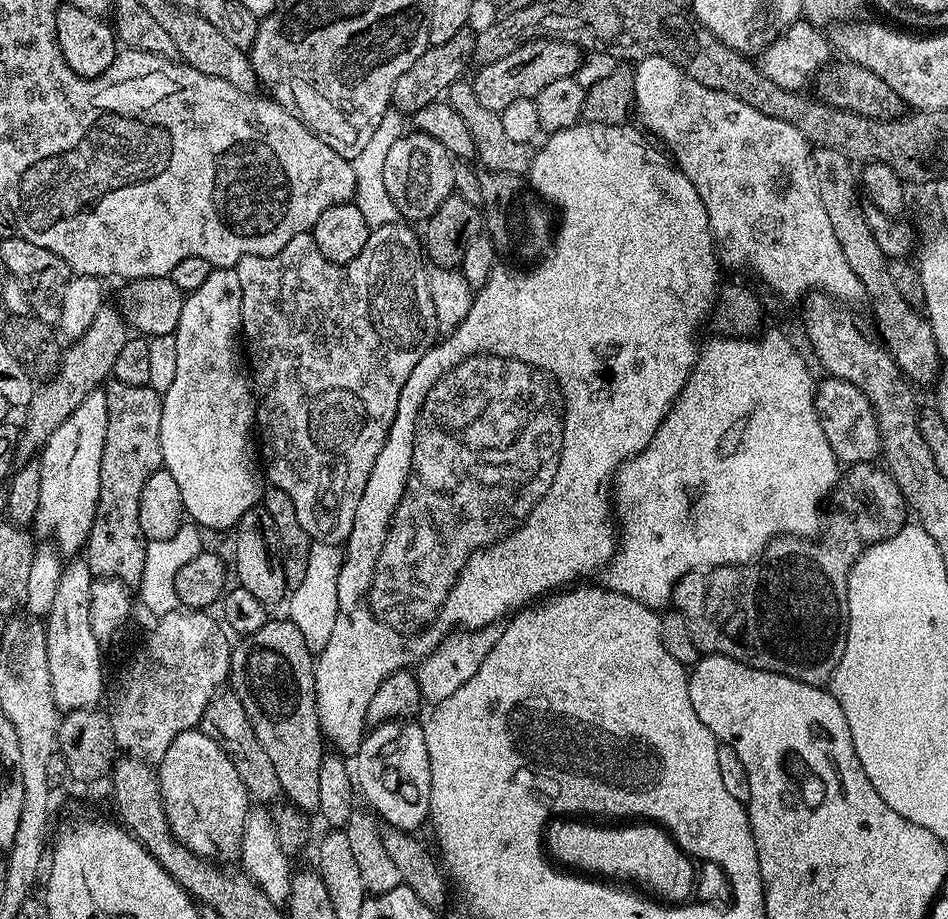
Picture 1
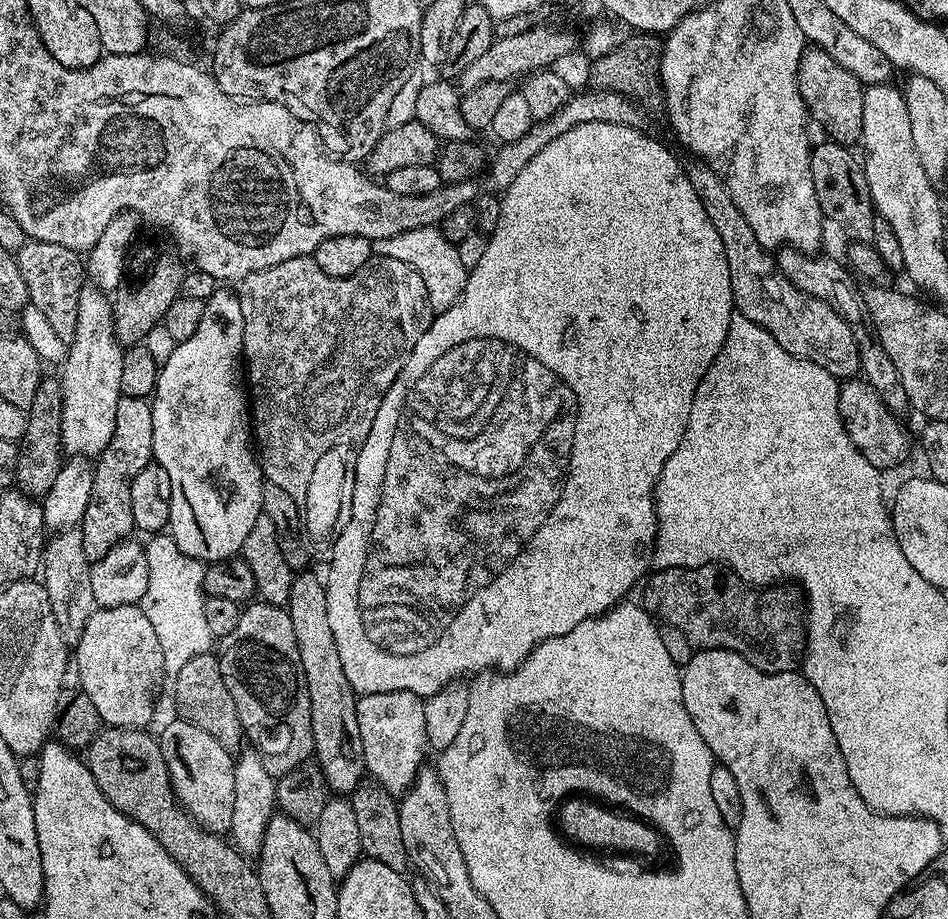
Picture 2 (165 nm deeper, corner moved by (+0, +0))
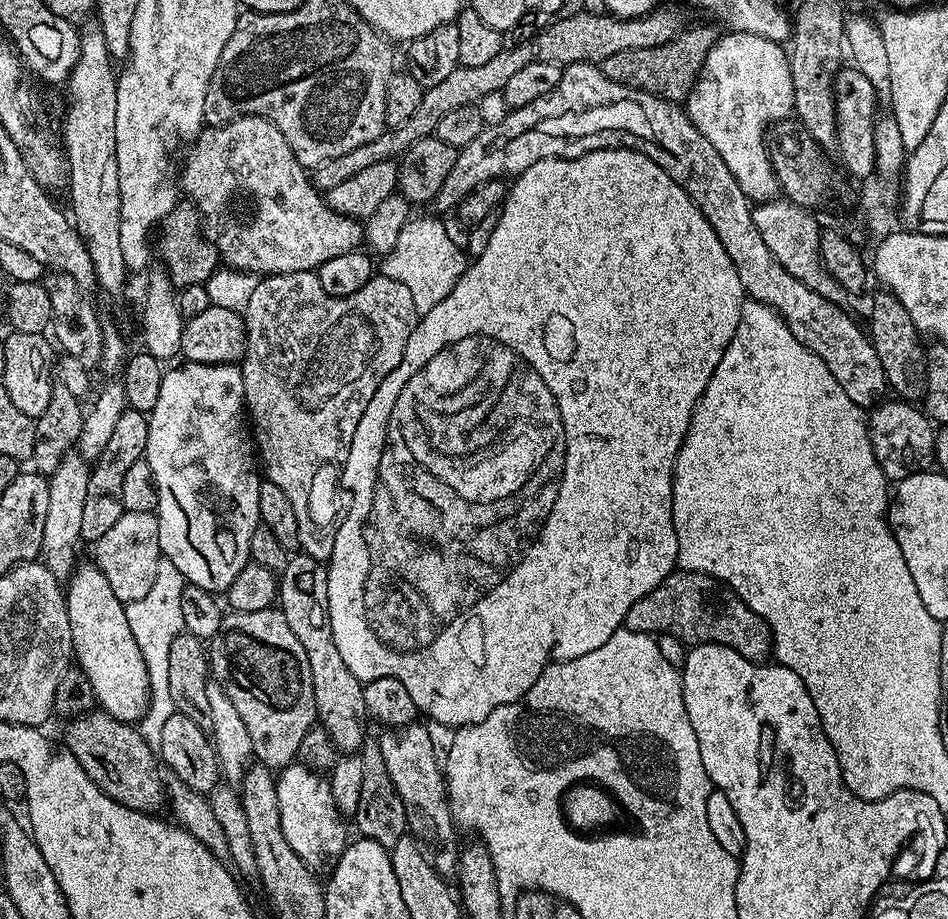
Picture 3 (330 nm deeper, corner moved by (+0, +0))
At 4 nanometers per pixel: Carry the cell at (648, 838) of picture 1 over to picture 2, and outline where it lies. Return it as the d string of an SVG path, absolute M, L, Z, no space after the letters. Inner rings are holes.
M592 798L565 799L558 809L558 828L563 835L565 832L569 836L567 839L573 845L605 848L608 852L629 852L632 856L652 856L662 845L660 833L651 824L631 814L621 814Z

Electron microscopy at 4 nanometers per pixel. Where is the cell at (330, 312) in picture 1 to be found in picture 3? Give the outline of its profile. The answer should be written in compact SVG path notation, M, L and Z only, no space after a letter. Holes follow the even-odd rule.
M315 271L283 272L277 276L265 275L257 279L254 294L250 294L250 302L242 309L242 315L246 347L242 352L244 364L239 365L239 370L244 383L246 416L254 433L255 451L262 461L262 468L267 479L272 480L274 486L284 491L286 498L290 498L290 503L294 505L294 514L298 514L300 548L309 556L327 558L332 555L338 527L336 491L341 491L342 488L342 473L350 450L350 442L354 438L354 430L358 430L358 422L362 422L362 414L366 414L366 406L370 406L370 398L374 398L374 390L378 390L376 384L376 274L369 278L366 286L362 286L362 290L354 290L354 294L349 296L328 296L326 290L322 290L322 282Z

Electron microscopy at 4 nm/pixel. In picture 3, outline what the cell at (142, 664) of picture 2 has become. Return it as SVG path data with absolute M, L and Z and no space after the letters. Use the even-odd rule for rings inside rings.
M90 560L74 567L66 582L65 600L73 657L77 667L90 679L96 704L118 721L134 724L142 720L151 688L145 660L126 618L126 606L110 589L110 582L100 568Z

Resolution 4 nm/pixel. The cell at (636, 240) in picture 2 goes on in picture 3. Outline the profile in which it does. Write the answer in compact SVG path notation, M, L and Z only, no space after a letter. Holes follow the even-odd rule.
M603 148L594 150L585 156L579 156L573 160L543 160L534 162L519 176L511 181L507 189L504 203L500 208L498 226L494 226L494 234L490 234L490 243L482 255L475 257L465 267L460 281L434 306L434 310L423 313L417 319L416 328L410 334L406 342L406 350L402 354L402 362L390 373L374 390L374 398L370 398L370 406L366 406L366 414L362 414L362 422L358 422L358 430L354 430L354 438L350 442L348 457L344 463L342 484L345 489L352 491L352 501L348 504L348 513L343 513L339 521L332 555L327 557L328 569L328 613L330 614L330 630L334 634L334 643L338 645L338 654L342 654L342 662L346 662L346 670L354 674L361 682L377 680L378 678L398 678L406 690L414 698L414 706L417 713L428 715L429 721L437 720L451 728L467 728L469 724L482 722L486 714L498 710L498 706L506 706L515 700L521 700L534 686L534 682L542 674L542 670L548 667L552 651L556 644L565 644L574 649L575 655L581 656L590 650L598 650L602 642L622 627L626 614L638 598L642 598L654 586L658 586L677 567L676 559L680 553L678 538L672 521L672 475L676 469L676 459L680 453L682 442L688 433L688 427L692 421L692 415L696 409L696 403L702 398L706 390L706 382L710 382L710 374L722 362L722 354L726 346L734 338L740 321L740 311L746 297L742 278L738 278L738 270L734 270L734 262L730 262L730 254L718 242L718 234L714 234L714 226L698 210L698 206L646 154L636 152L632 148Z

